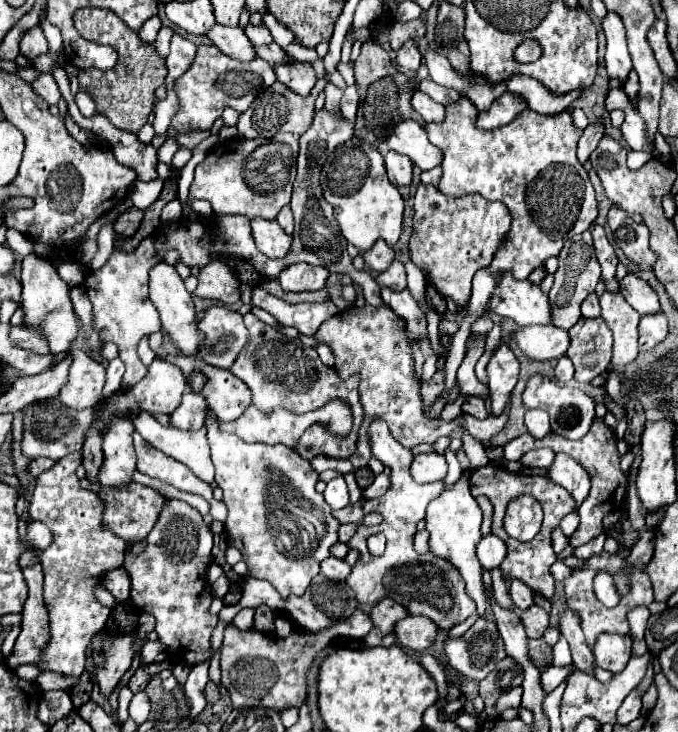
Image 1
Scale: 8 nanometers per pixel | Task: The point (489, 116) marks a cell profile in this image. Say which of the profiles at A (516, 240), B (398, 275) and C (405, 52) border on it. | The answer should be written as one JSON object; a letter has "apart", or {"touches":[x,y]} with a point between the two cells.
{"A":{"touches":[496,127]},"B":"apart","C":"apart"}

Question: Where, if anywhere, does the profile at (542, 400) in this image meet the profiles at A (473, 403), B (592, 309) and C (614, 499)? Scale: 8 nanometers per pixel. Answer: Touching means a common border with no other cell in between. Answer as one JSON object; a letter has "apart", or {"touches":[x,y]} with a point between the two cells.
{"A":"apart","B":"apart","C":{"touches":[573,439]}}

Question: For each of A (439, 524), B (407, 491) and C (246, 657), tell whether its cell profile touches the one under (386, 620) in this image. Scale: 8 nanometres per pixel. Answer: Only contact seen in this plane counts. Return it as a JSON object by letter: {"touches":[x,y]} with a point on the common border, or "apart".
{"A":"apart","B":{"touches":[394,600]},"C":{"touches":[369,617]}}

